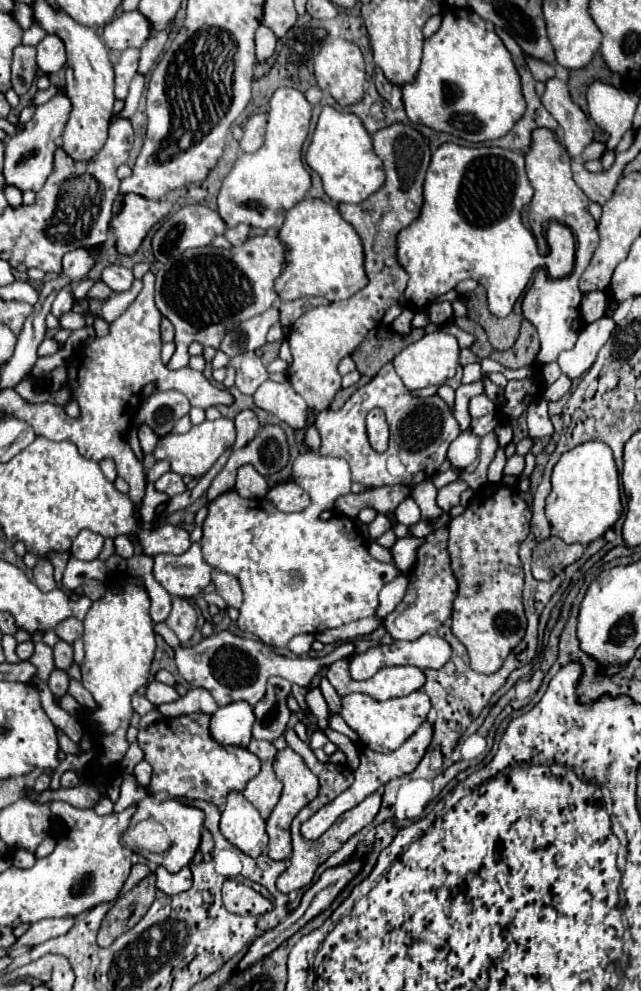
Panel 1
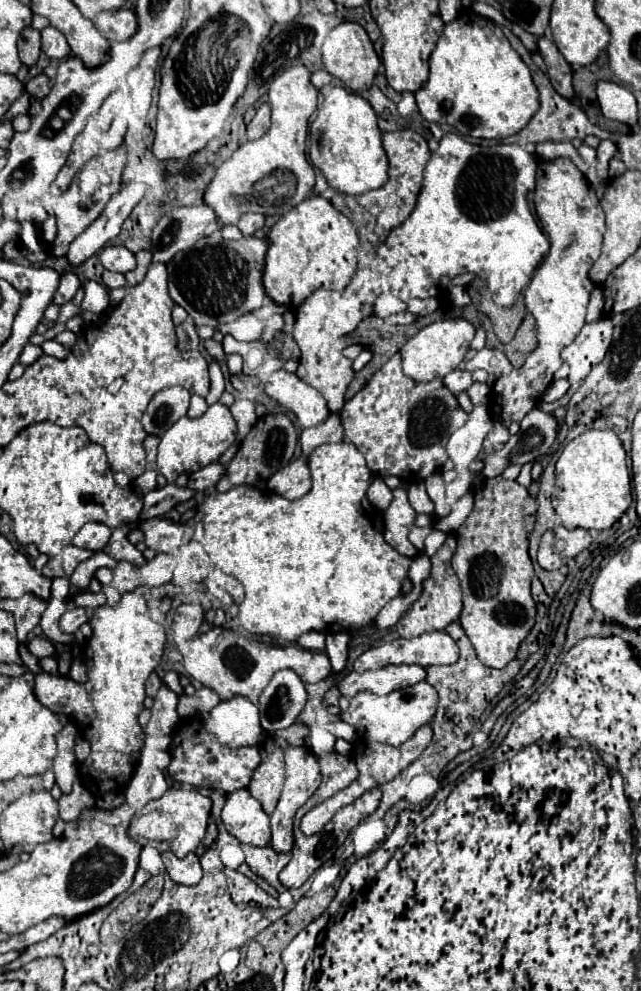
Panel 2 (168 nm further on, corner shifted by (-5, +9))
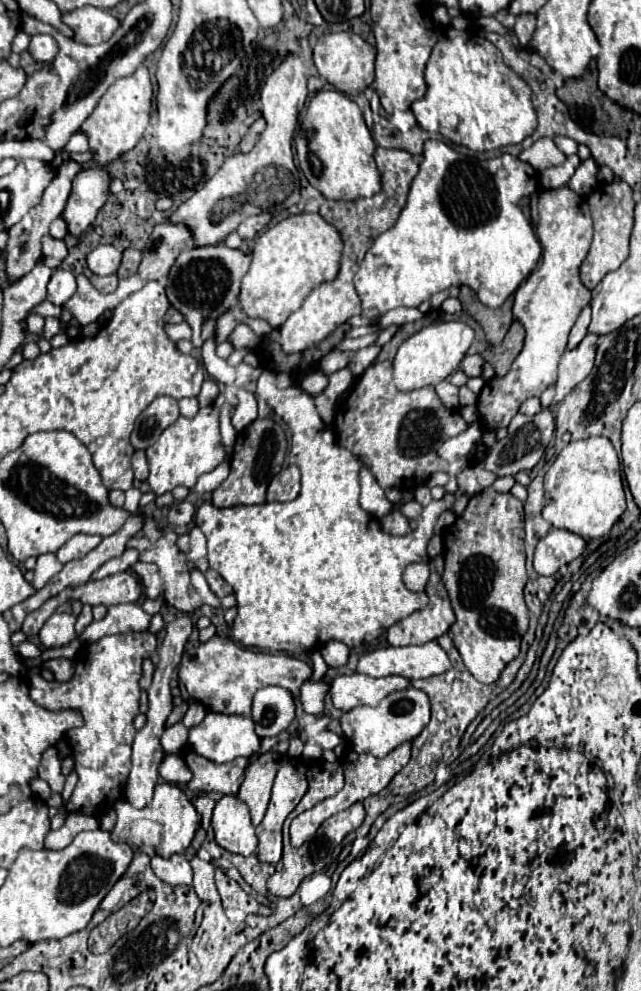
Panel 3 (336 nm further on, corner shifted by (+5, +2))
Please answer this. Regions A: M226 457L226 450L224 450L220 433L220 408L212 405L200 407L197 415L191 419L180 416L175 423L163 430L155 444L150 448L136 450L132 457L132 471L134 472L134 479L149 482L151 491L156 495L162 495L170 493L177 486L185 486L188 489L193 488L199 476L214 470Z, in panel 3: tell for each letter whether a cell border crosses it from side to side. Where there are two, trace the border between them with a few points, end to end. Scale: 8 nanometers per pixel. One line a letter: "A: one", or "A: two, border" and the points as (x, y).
A: two, border (144, 450), (147, 460), (146, 480)

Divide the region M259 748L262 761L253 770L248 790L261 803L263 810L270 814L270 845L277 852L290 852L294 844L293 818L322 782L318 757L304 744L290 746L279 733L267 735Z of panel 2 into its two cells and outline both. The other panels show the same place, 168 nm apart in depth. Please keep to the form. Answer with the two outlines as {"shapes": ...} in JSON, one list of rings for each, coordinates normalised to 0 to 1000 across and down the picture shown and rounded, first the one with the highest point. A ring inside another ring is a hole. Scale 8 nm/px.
{"shapes":[[[[435,740],[417,742],[415,745],[409,747],[409,751],[404,752],[409,768],[401,776],[395,777],[387,797],[392,799],[392,802],[407,810],[410,817],[418,821],[426,820],[438,803],[445,788],[443,762],[451,754],[452,750],[449,750],[443,744],[437,743]]],[[[452,753],[443,762],[445,788],[440,794],[435,809],[429,813],[426,820],[421,820],[423,849],[421,853],[432,860],[452,860],[459,852],[459,828],[460,821],[466,815],[476,812],[479,806],[495,799],[498,791],[502,789],[502,781],[496,764],[491,763],[479,753]]]]}

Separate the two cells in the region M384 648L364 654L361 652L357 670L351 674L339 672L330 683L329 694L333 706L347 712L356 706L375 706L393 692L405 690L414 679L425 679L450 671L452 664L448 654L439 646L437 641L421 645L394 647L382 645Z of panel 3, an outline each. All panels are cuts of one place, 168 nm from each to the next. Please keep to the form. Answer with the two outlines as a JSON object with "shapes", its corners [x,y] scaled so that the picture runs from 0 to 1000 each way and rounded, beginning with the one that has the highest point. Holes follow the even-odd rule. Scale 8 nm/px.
{"shapes":[[[[682,647],[619,654],[604,650],[596,652],[599,654],[573,658],[573,660],[563,658],[562,666],[559,667],[560,670],[555,673],[559,680],[571,680],[571,682],[583,682],[585,684],[619,681],[643,687],[646,685],[663,685],[682,682],[702,677],[702,674],[705,674],[699,660],[685,652]]],[[[529,678],[515,689],[513,700],[516,700],[520,712],[541,718],[555,712],[585,712],[607,700],[632,696],[637,692],[640,687],[629,682],[585,684],[559,678],[543,681]]]]}

